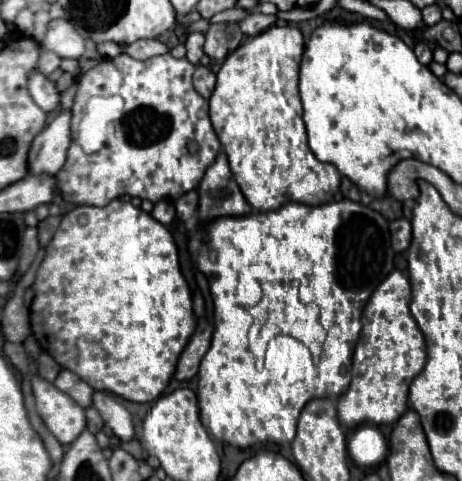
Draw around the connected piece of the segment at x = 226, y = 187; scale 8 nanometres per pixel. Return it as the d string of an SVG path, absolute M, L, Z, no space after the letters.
M219 151L215 161L207 167L205 177L197 187L197 193L199 193L197 207L199 223L207 223L209 219L223 215L239 217L243 213L245 215L251 213L251 207L241 195L223 151Z

